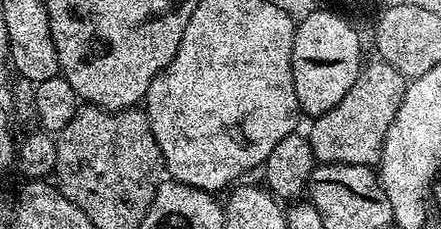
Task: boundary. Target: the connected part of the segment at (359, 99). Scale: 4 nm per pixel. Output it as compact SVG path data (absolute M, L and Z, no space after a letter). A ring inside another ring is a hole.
M379 59L373 61L373 65L365 64L361 68L358 79L354 79L354 87L342 95L342 103L330 107L330 111L311 122L312 130L307 130L306 136L317 162L379 166L384 140L390 131L390 123L394 123L394 117L398 115L408 81L390 67L390 63Z

